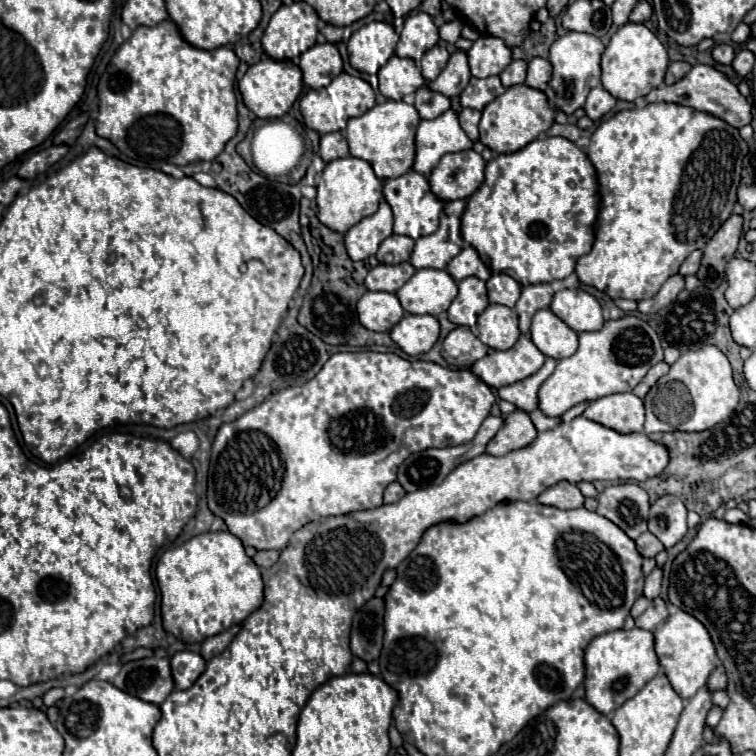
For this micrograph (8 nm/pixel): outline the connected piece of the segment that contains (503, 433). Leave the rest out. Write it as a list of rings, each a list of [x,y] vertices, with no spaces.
[[[512,411],[510,415],[504,415],[504,425],[502,429],[494,435],[494,439],[486,445],[488,455],[506,455],[510,451],[522,449],[530,445],[538,437],[538,431],[526,411]]]

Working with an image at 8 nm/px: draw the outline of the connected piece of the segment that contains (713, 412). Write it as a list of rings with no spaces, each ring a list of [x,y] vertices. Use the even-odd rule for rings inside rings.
[[[714,345],[688,349],[670,367],[670,371],[658,379],[658,383],[644,397],[646,407],[646,433],[664,431],[706,431],[716,423],[730,417],[738,405],[738,387],[732,379],[732,367],[726,355]]]

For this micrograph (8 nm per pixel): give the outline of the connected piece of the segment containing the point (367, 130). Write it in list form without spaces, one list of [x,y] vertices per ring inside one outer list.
[[[384,101],[374,105],[362,117],[348,121],[348,145],[350,155],[364,159],[372,165],[378,179],[400,177],[412,171],[416,157],[416,131],[420,125],[420,115],[414,105],[404,101]]]

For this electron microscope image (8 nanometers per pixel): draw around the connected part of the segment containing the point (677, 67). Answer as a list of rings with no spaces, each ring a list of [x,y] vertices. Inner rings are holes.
[[[678,61],[678,63],[670,63],[664,83],[666,83],[666,85],[672,85],[674,81],[678,81],[678,77],[684,77],[688,71],[690,71],[690,65],[688,65],[688,63],[682,63],[682,61]]]

